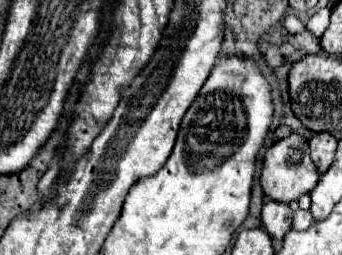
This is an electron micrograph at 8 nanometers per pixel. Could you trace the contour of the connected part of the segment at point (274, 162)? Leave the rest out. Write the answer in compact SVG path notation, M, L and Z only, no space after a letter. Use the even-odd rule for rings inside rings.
M291 134L287 138L277 140L263 156L263 170L261 170L261 186L263 192L279 202L291 202L309 194L319 182L319 172L309 156L309 144L301 134Z

